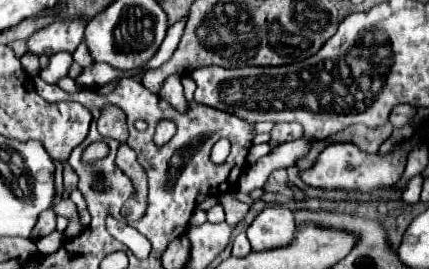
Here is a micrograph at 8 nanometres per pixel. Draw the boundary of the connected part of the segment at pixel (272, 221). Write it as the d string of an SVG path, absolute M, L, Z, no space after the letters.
M267 206L247 228L255 252L287 246L295 234L295 220L287 206Z

